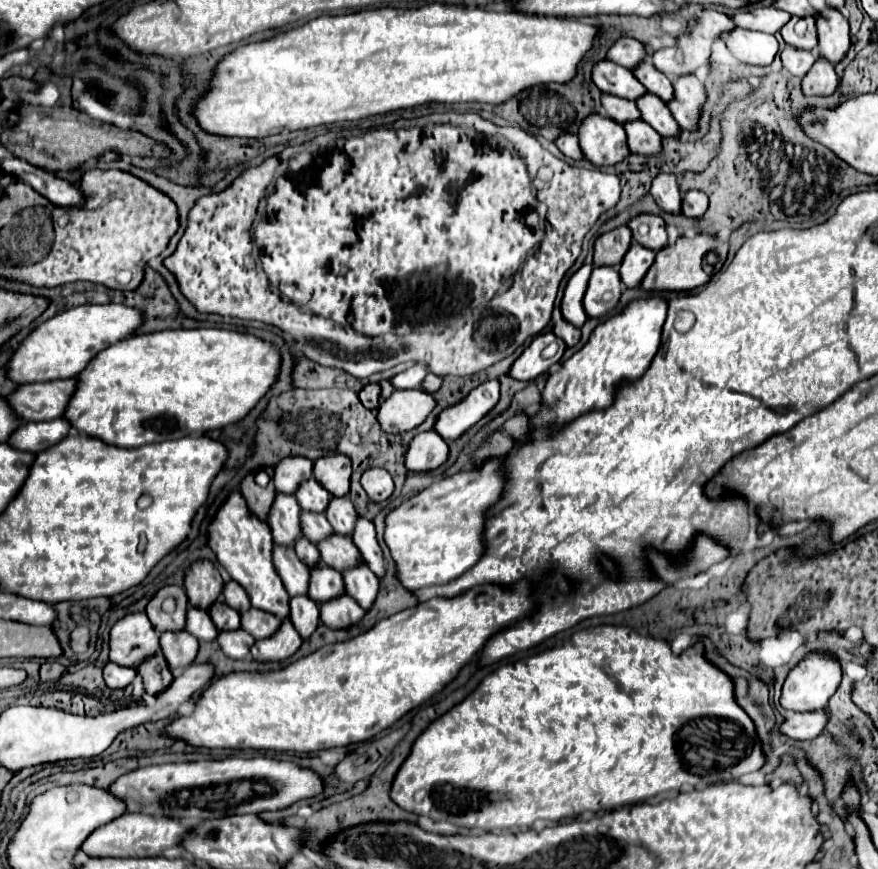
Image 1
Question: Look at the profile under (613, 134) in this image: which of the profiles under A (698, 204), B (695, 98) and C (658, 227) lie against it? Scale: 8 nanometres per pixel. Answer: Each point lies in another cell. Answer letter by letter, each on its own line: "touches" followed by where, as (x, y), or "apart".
A: apart
B: apart
C: apart

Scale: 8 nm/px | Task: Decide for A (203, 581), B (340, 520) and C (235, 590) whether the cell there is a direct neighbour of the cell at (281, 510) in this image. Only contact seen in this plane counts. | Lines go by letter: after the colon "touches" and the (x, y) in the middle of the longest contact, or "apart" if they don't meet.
A: apart
B: apart
C: apart

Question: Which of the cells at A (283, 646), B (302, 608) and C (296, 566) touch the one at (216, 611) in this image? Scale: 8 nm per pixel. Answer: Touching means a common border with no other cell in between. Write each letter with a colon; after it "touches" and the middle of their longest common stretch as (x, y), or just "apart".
A: apart
B: apart
C: apart

